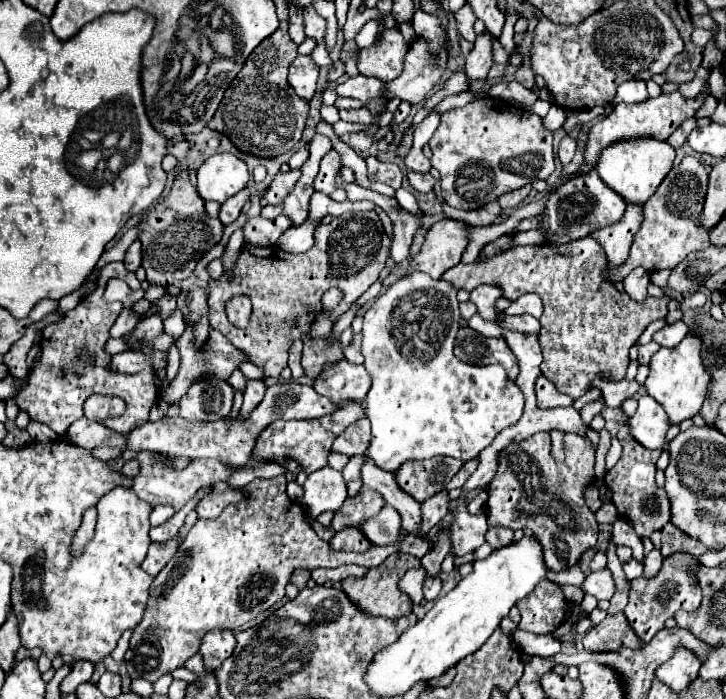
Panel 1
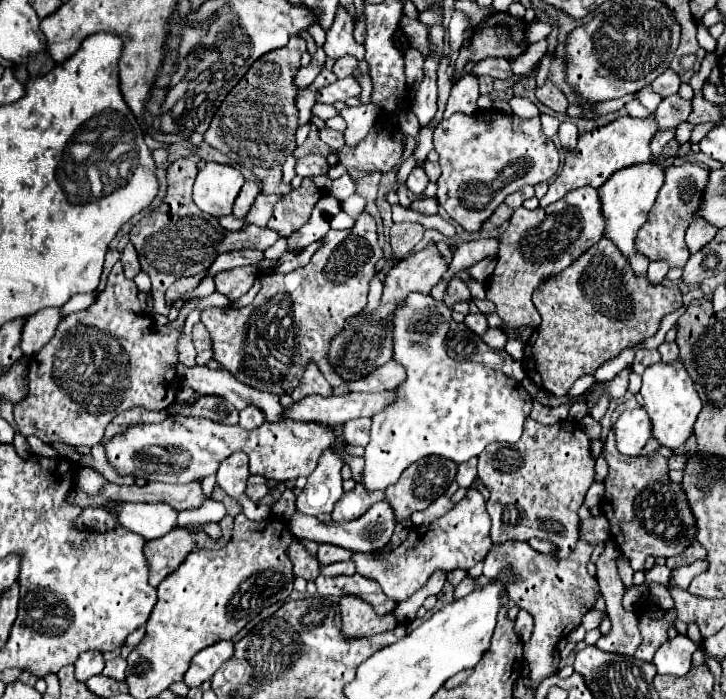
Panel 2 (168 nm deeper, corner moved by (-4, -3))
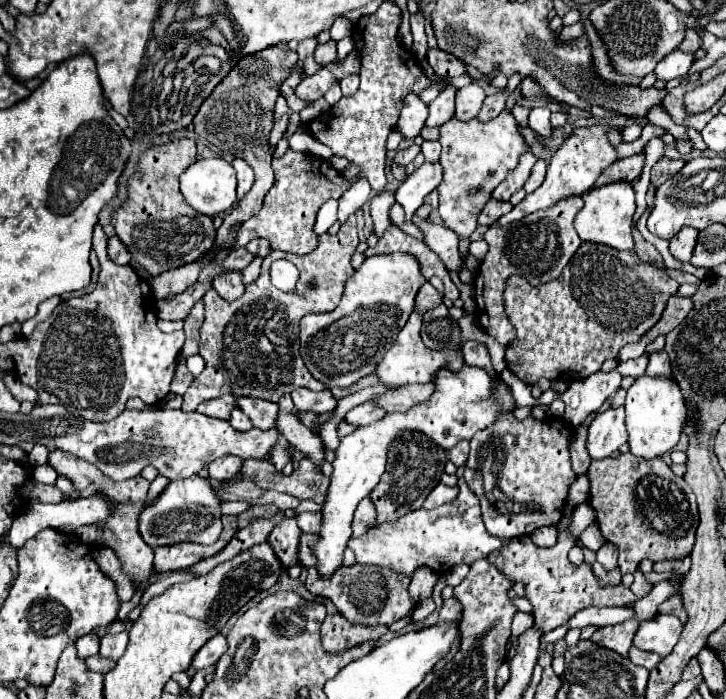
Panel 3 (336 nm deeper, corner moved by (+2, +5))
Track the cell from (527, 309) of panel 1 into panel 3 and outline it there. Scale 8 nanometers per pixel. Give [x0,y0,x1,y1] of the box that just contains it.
[475,197,583,345]

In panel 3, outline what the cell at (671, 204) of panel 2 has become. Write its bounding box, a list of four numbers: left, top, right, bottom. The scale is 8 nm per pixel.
[651,157,685,187]

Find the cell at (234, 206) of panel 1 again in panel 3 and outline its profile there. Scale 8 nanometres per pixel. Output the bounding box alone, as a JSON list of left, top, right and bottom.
[231,159,255,199]

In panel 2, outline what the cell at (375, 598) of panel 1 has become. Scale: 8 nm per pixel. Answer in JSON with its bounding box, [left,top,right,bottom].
[339,595,399,637]

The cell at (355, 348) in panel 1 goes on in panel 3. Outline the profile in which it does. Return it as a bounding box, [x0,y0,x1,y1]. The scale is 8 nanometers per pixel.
[301,253,425,389]

